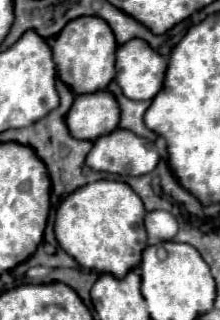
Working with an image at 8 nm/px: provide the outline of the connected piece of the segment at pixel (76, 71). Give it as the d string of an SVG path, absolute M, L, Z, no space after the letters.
M97 16L75 18L65 26L65 30L61 30L51 46L57 76L75 94L89 94L109 86L109 82L115 78L115 50L117 42L113 30L109 30L109 24Z

